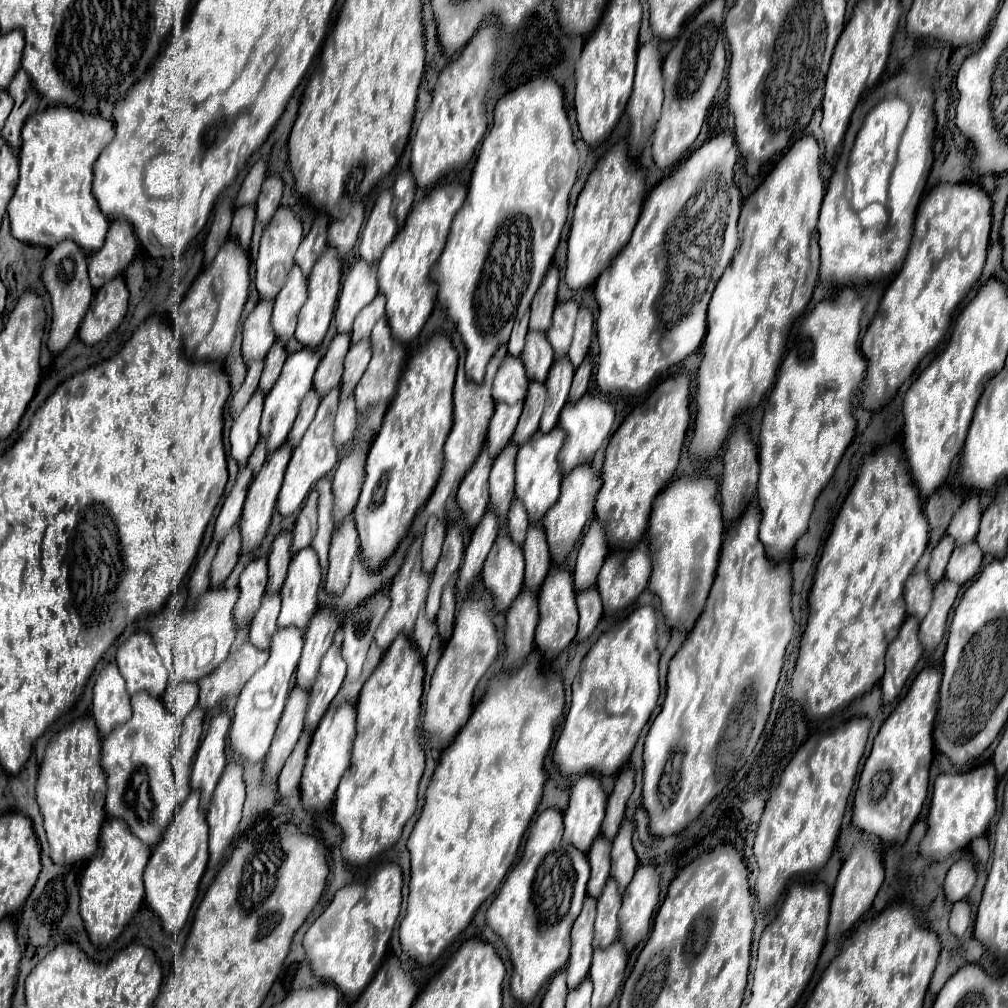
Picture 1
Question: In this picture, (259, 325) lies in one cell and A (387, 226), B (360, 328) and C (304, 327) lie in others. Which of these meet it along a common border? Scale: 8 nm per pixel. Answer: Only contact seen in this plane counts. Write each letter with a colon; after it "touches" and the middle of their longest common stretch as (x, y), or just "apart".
A: apart
B: apart
C: apart

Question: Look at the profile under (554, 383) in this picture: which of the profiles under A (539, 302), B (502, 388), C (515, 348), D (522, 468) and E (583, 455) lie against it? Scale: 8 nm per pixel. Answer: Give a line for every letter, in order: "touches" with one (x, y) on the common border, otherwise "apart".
A: apart
B: apart
C: apart
D: touches (547, 431)
E: touches (560, 413)

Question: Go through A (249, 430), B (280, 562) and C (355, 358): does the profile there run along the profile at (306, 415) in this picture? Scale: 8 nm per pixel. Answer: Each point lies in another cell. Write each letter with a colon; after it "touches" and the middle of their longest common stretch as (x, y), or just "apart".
A: apart
B: apart
C: apart

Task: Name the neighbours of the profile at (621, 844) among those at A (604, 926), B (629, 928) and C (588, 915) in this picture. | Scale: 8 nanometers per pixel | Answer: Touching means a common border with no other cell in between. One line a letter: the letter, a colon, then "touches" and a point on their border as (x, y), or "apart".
A: touches (617, 884)
B: touches (631, 880)
C: apart

